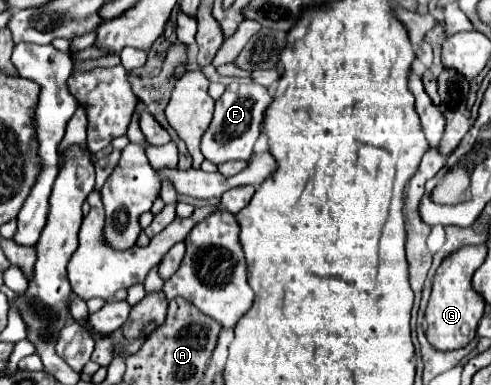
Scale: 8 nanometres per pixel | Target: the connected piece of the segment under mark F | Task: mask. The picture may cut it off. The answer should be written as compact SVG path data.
M231 83L225 93L215 101L215 115L211 125L207 127L205 135L201 137L201 151L205 159L213 161L215 165L231 159L247 161L253 151L253 143L261 133L261 125L265 119L265 111L273 97L269 95L267 87L257 83Z

